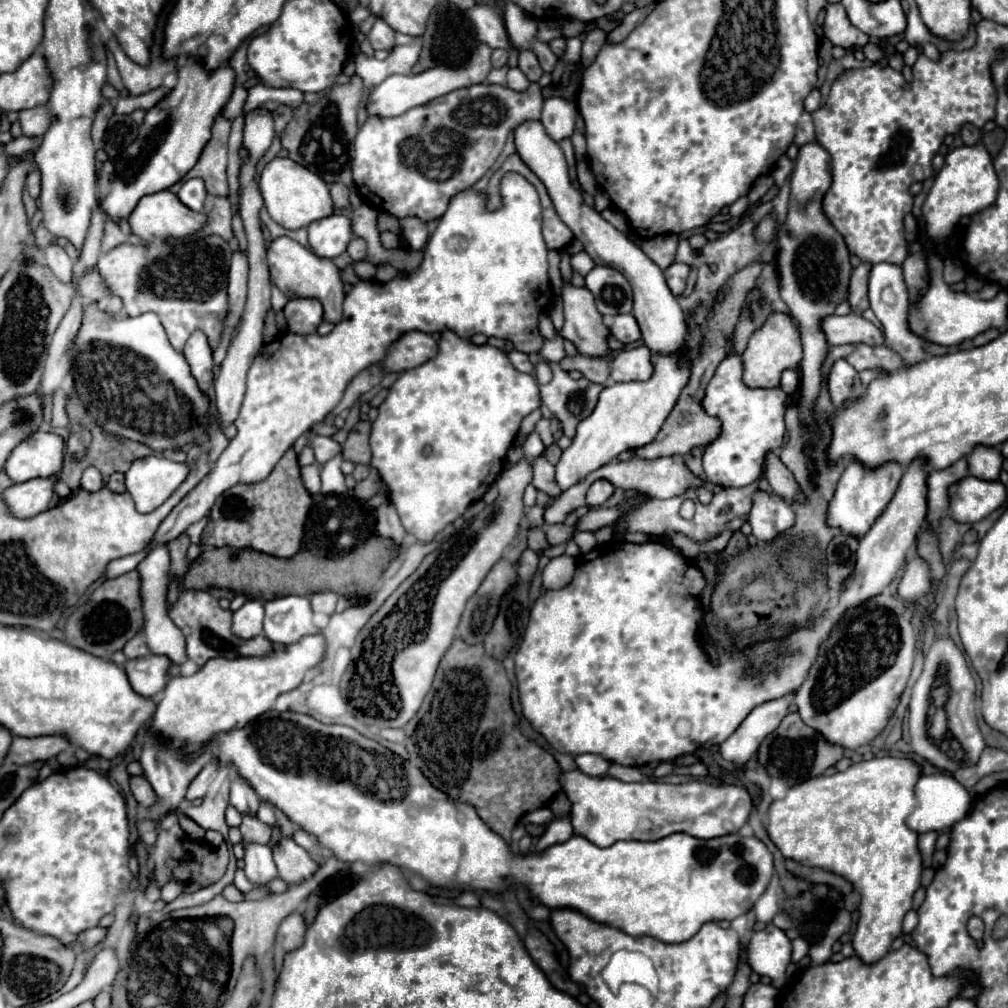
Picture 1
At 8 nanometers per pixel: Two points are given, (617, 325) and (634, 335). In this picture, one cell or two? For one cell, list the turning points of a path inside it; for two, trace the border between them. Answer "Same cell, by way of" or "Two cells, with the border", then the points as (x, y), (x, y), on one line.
Same cell, by way of (624, 321)

